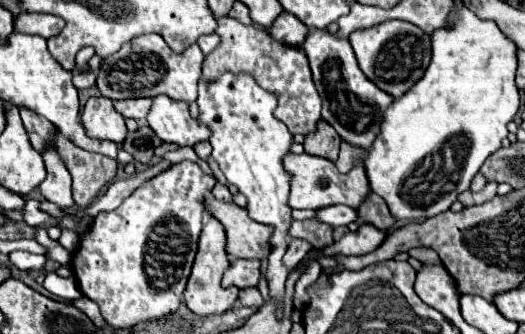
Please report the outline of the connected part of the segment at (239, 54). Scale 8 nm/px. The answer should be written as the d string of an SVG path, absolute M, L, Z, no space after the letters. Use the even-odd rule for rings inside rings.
M231 16L219 18L219 28L215 34L221 36L221 44L215 52L211 52L203 62L203 78L215 80L225 70L245 70L255 76L261 88L275 92L279 106L275 110L275 116L287 124L291 134L309 134L315 130L315 124L321 120L321 98L315 90L315 84L311 80L311 68L307 62L307 56L301 48L285 46L271 38L267 30L245 26L241 22L235 22Z

